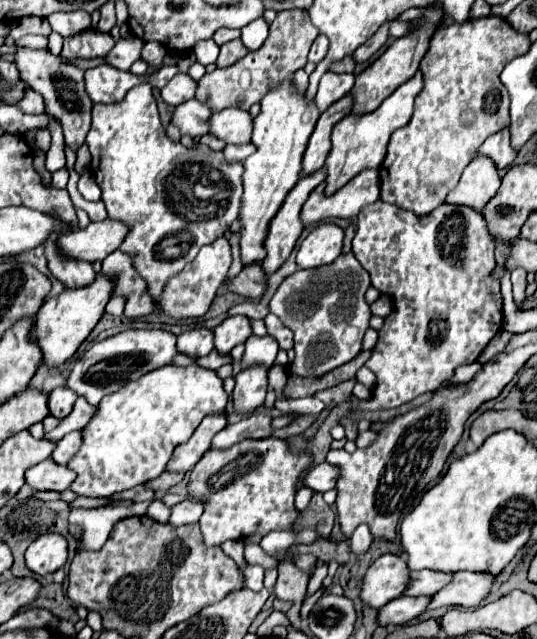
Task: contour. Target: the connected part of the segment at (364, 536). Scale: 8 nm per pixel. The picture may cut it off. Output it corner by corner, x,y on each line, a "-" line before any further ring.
360,525
350,539
350,553
356,557
362,557
370,549
370,545
372,545
372,535
366,525

